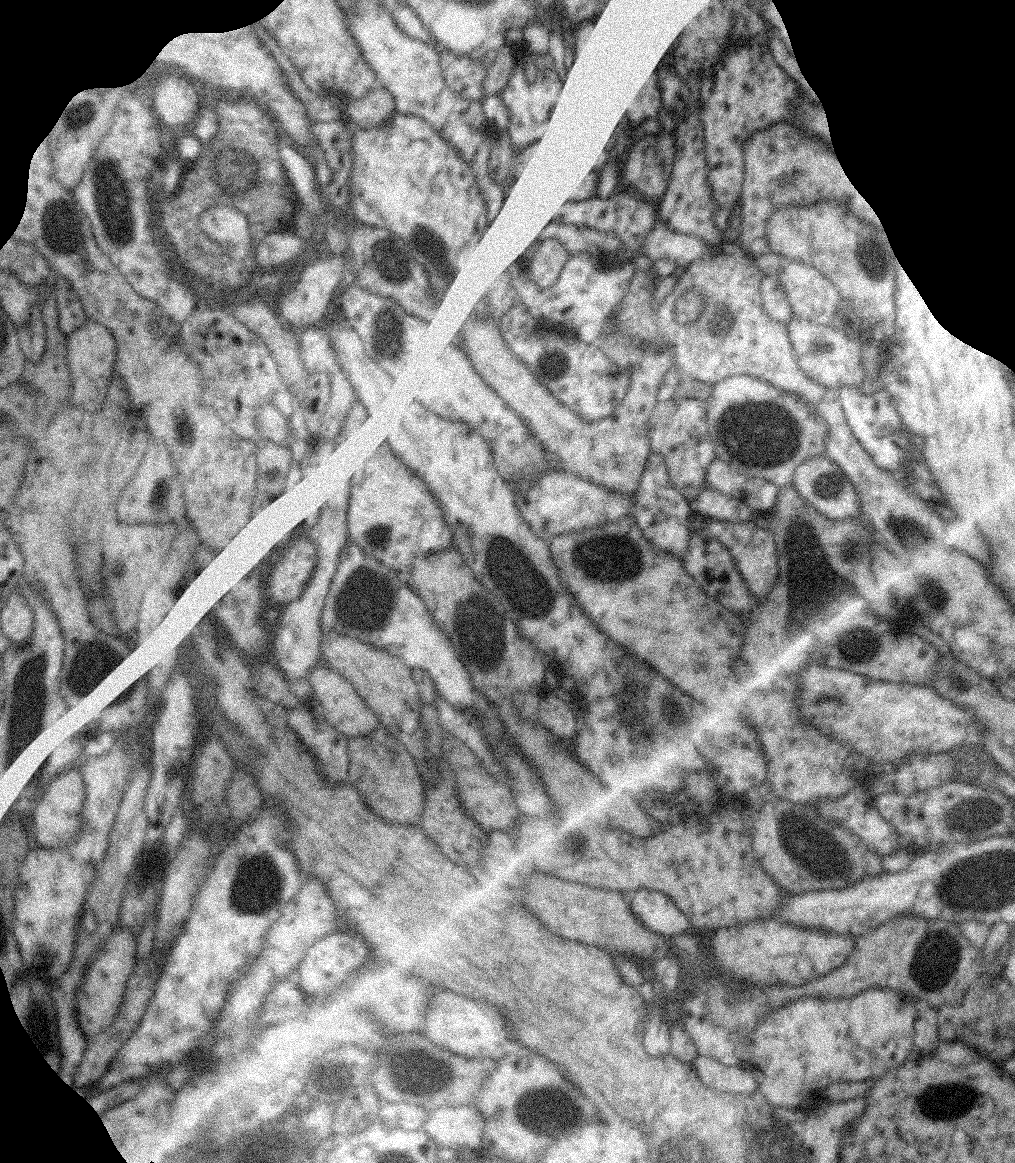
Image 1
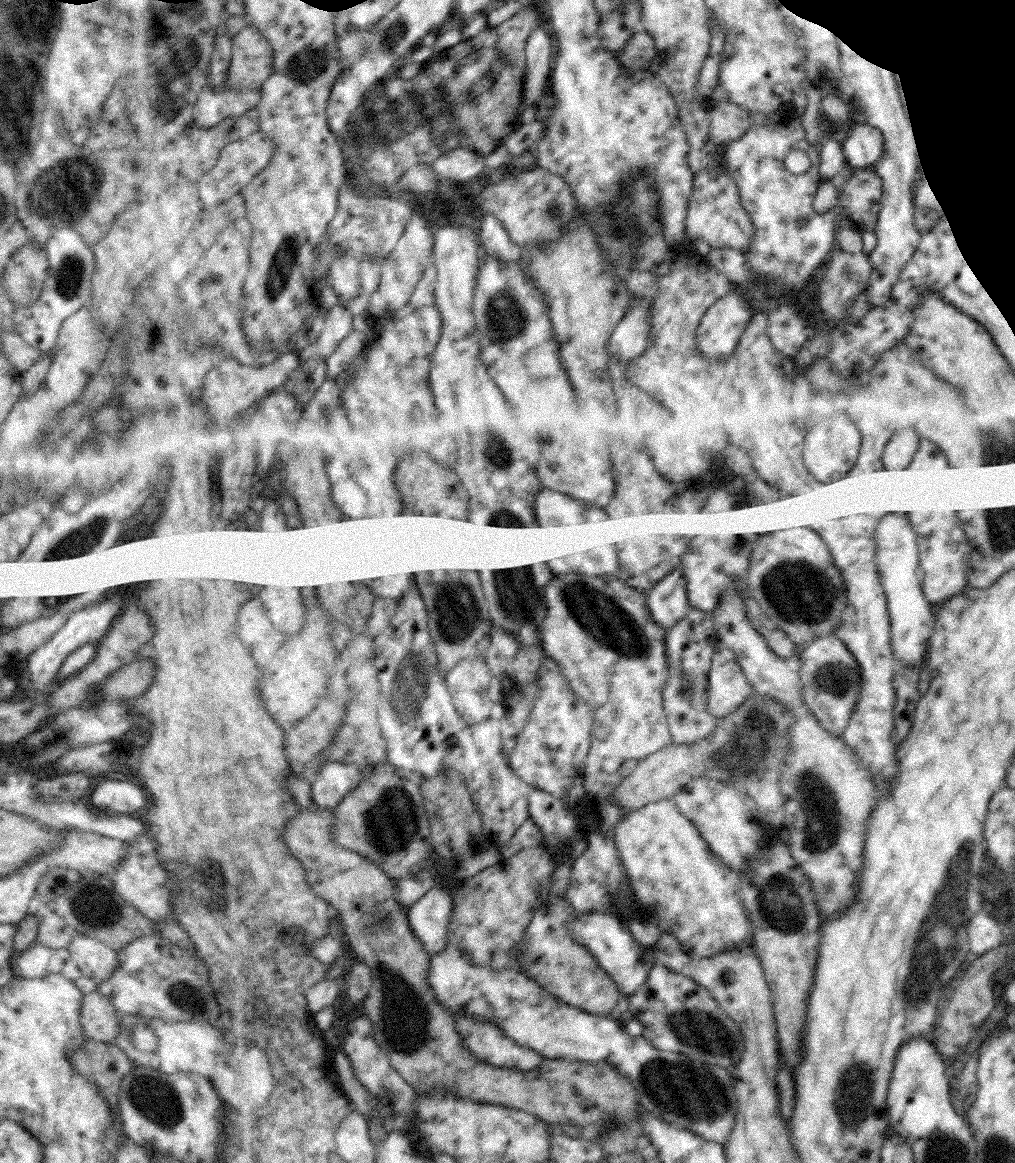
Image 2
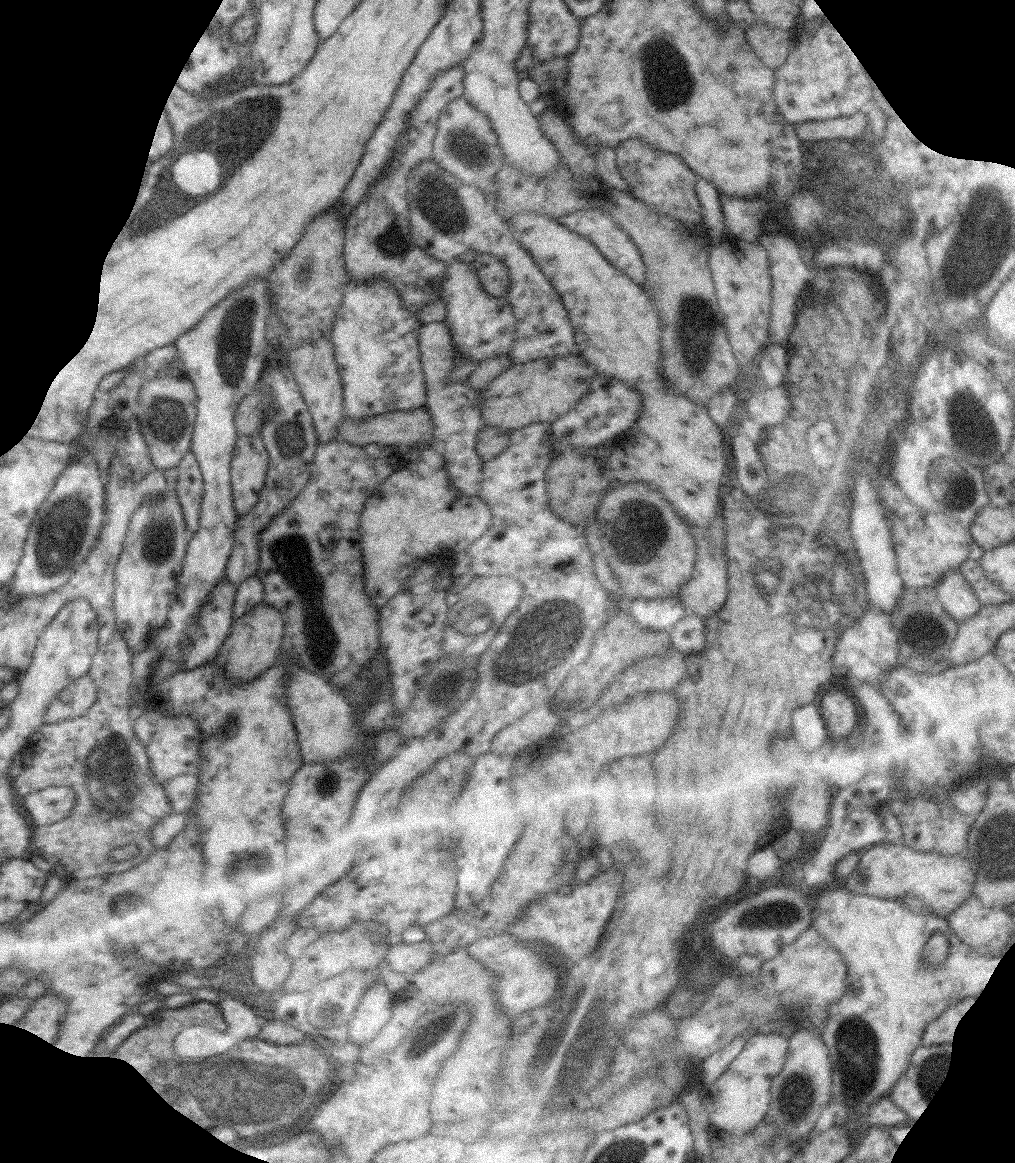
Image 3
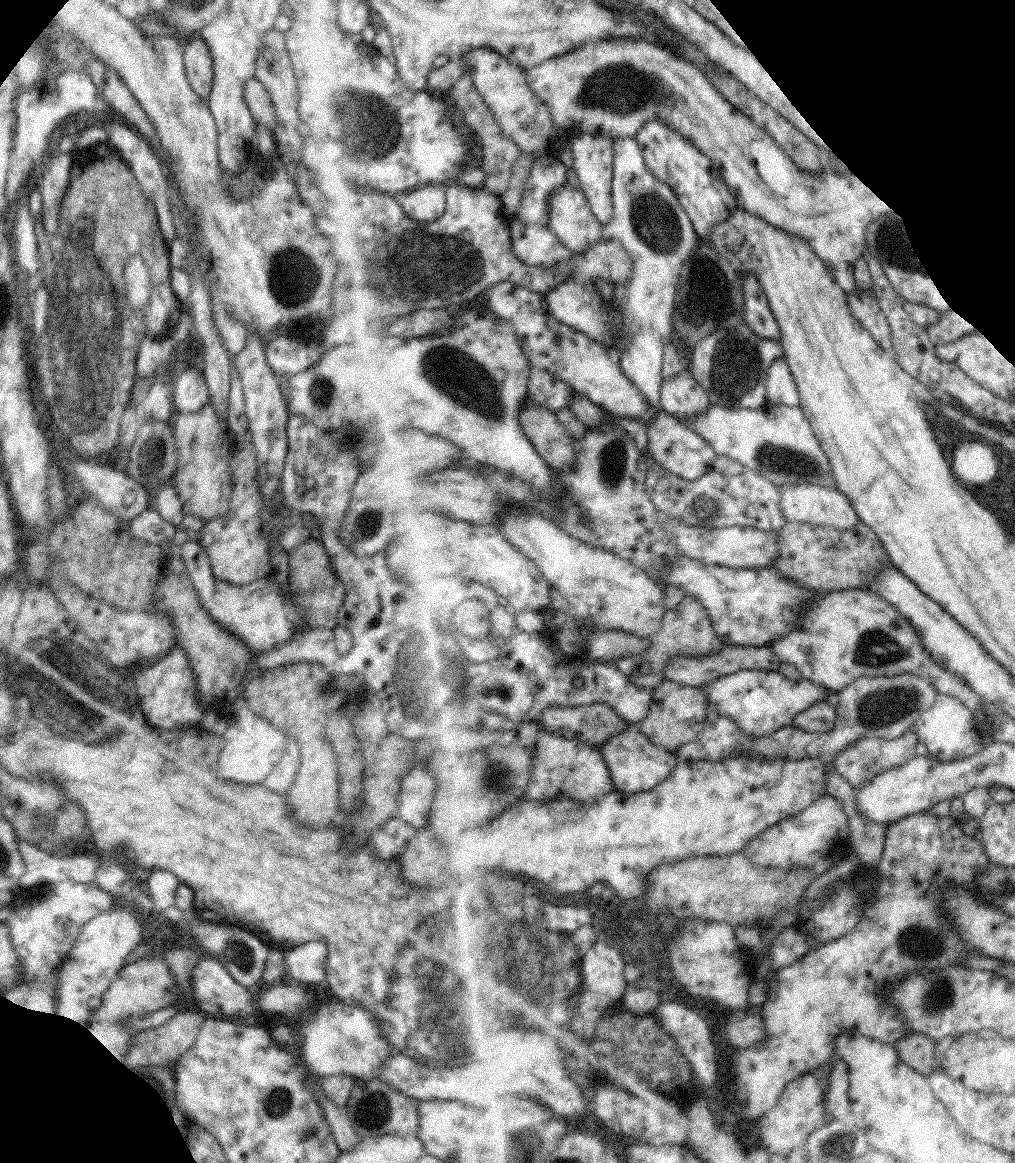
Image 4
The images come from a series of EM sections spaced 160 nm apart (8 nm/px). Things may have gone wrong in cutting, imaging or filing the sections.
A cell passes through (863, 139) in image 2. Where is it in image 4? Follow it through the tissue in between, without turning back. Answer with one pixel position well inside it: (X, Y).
(355, 16)

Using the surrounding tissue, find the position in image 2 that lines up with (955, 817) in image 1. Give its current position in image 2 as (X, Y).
(704, 1028)

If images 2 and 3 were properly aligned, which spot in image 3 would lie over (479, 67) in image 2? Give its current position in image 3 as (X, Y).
(157, 1079)

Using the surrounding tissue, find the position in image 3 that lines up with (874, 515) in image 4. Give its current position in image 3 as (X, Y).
(270, 265)

